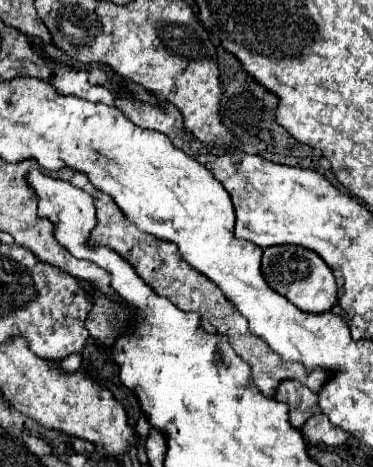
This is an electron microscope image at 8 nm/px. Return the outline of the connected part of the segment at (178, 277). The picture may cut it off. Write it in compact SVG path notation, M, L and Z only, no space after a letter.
M82 177L82 187L96 201L98 225L92 231L90 243L92 245L106 245L106 247L114 249L116 253L120 253L122 257L126 257L126 261L130 261L130 265L136 269L136 273L158 295L168 297L182 311L198 311L202 317L206 317L216 327L218 333L226 333L228 335L228 343L232 345L232 349L236 351L236 355L242 357L252 367L252 381L258 385L258 389L266 397L272 399L276 395L278 383L284 381L284 379L296 379L302 385L306 385L308 389L312 389L314 393L320 393L320 385L324 385L324 381L328 381L328 373L324 373L324 369L314 369L314 373L308 373L308 369L304 369L304 365L300 365L300 363L282 363L282 357L276 355L268 347L266 341L262 341L260 337L256 337L254 333L250 333L248 321L240 313L234 311L234 305L230 301L226 301L224 293L212 281L208 281L208 277L204 277L202 273L198 273L196 269L192 269L180 257L180 253L176 249L176 243L172 243L172 241L160 241L158 237L152 237L152 235L136 229L136 225L132 225L132 221L128 221L124 217L124 213L116 207L116 203L112 201L112 197L108 197L102 191L98 191L84 177Z

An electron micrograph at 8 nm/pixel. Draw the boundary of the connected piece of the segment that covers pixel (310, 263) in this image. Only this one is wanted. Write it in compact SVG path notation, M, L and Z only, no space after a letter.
M272 245L264 249L262 267L260 267L266 283L280 295L284 295L290 303L306 313L324 313L330 311L338 303L338 287L332 269L322 261L322 257L306 247L296 245Z

